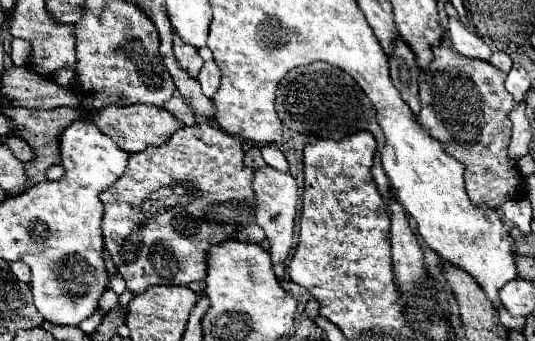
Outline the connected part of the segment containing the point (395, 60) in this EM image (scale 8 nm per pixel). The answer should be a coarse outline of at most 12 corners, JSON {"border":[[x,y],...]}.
{"border":[[396,37],[390,77],[418,117],[420,69],[410,47]]}

